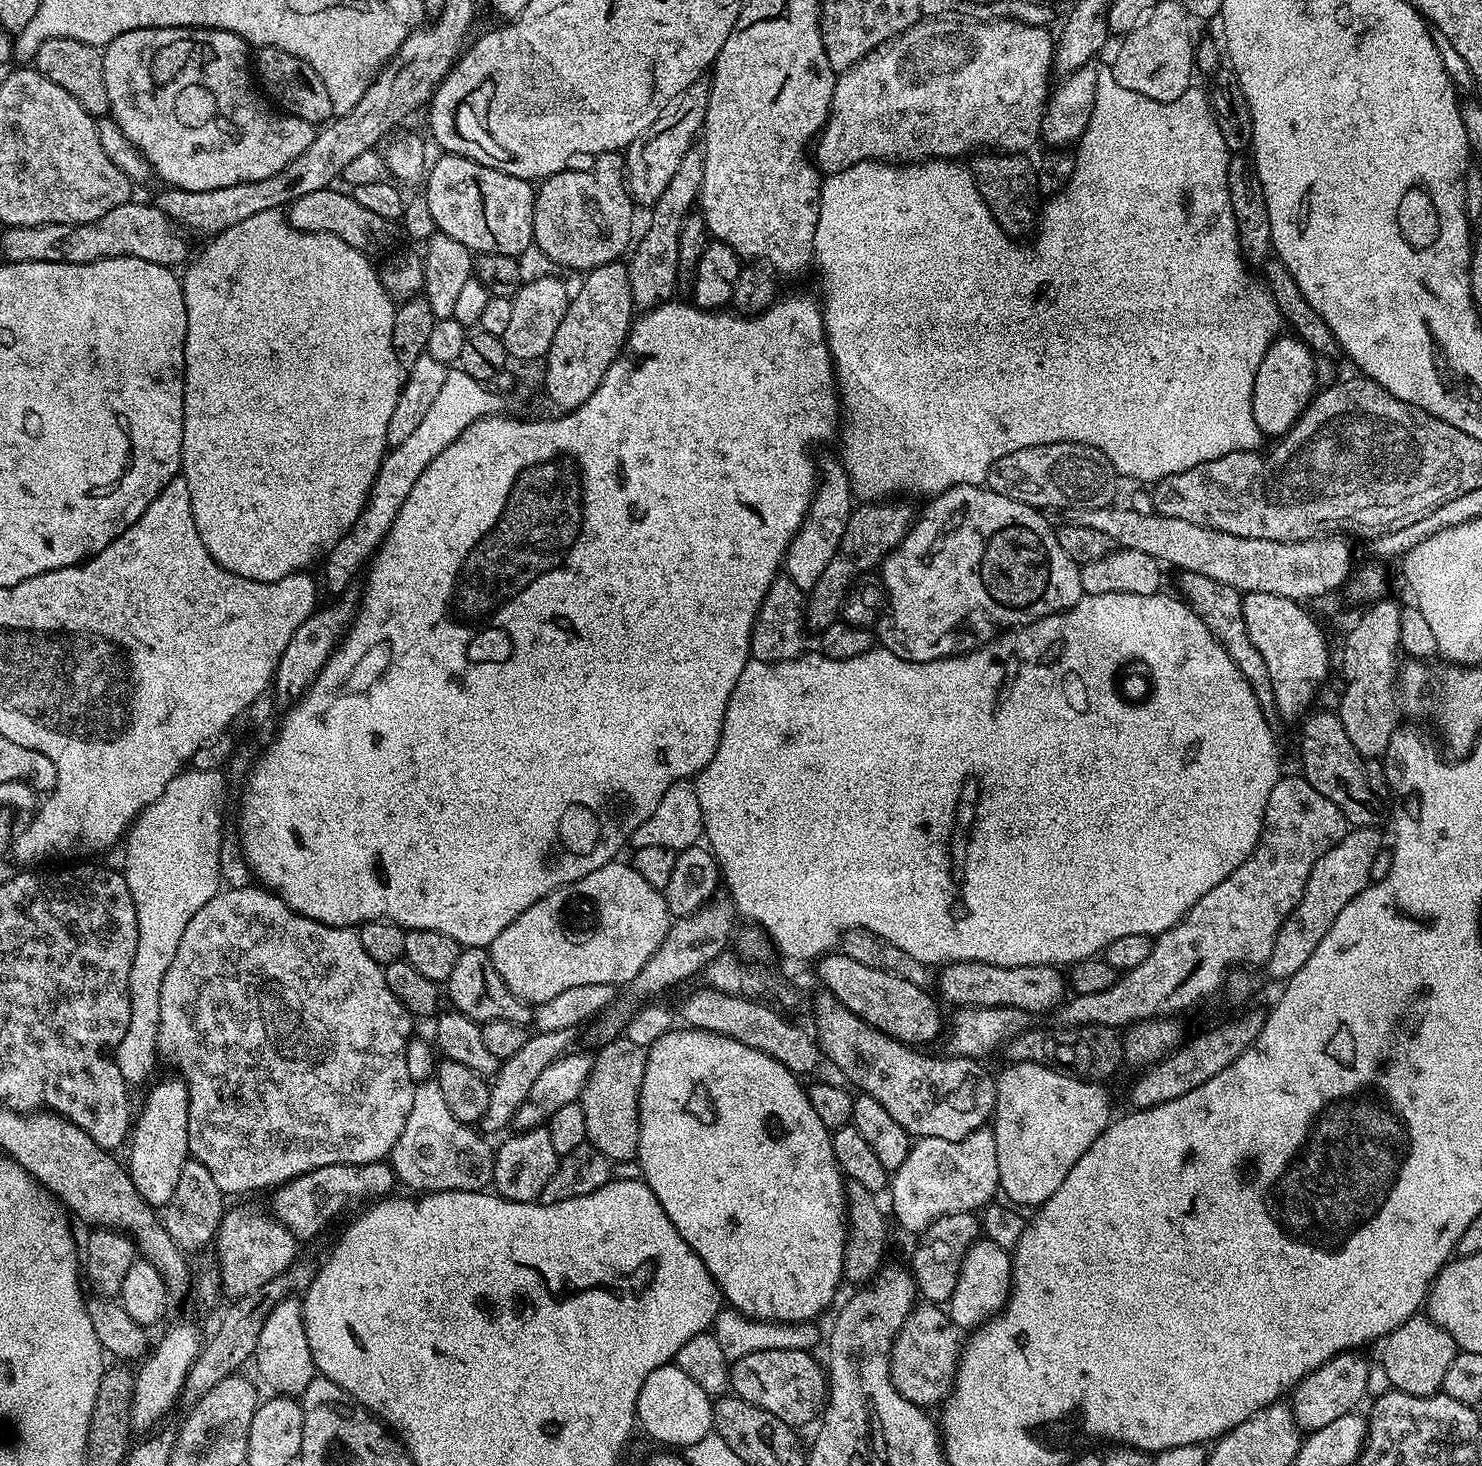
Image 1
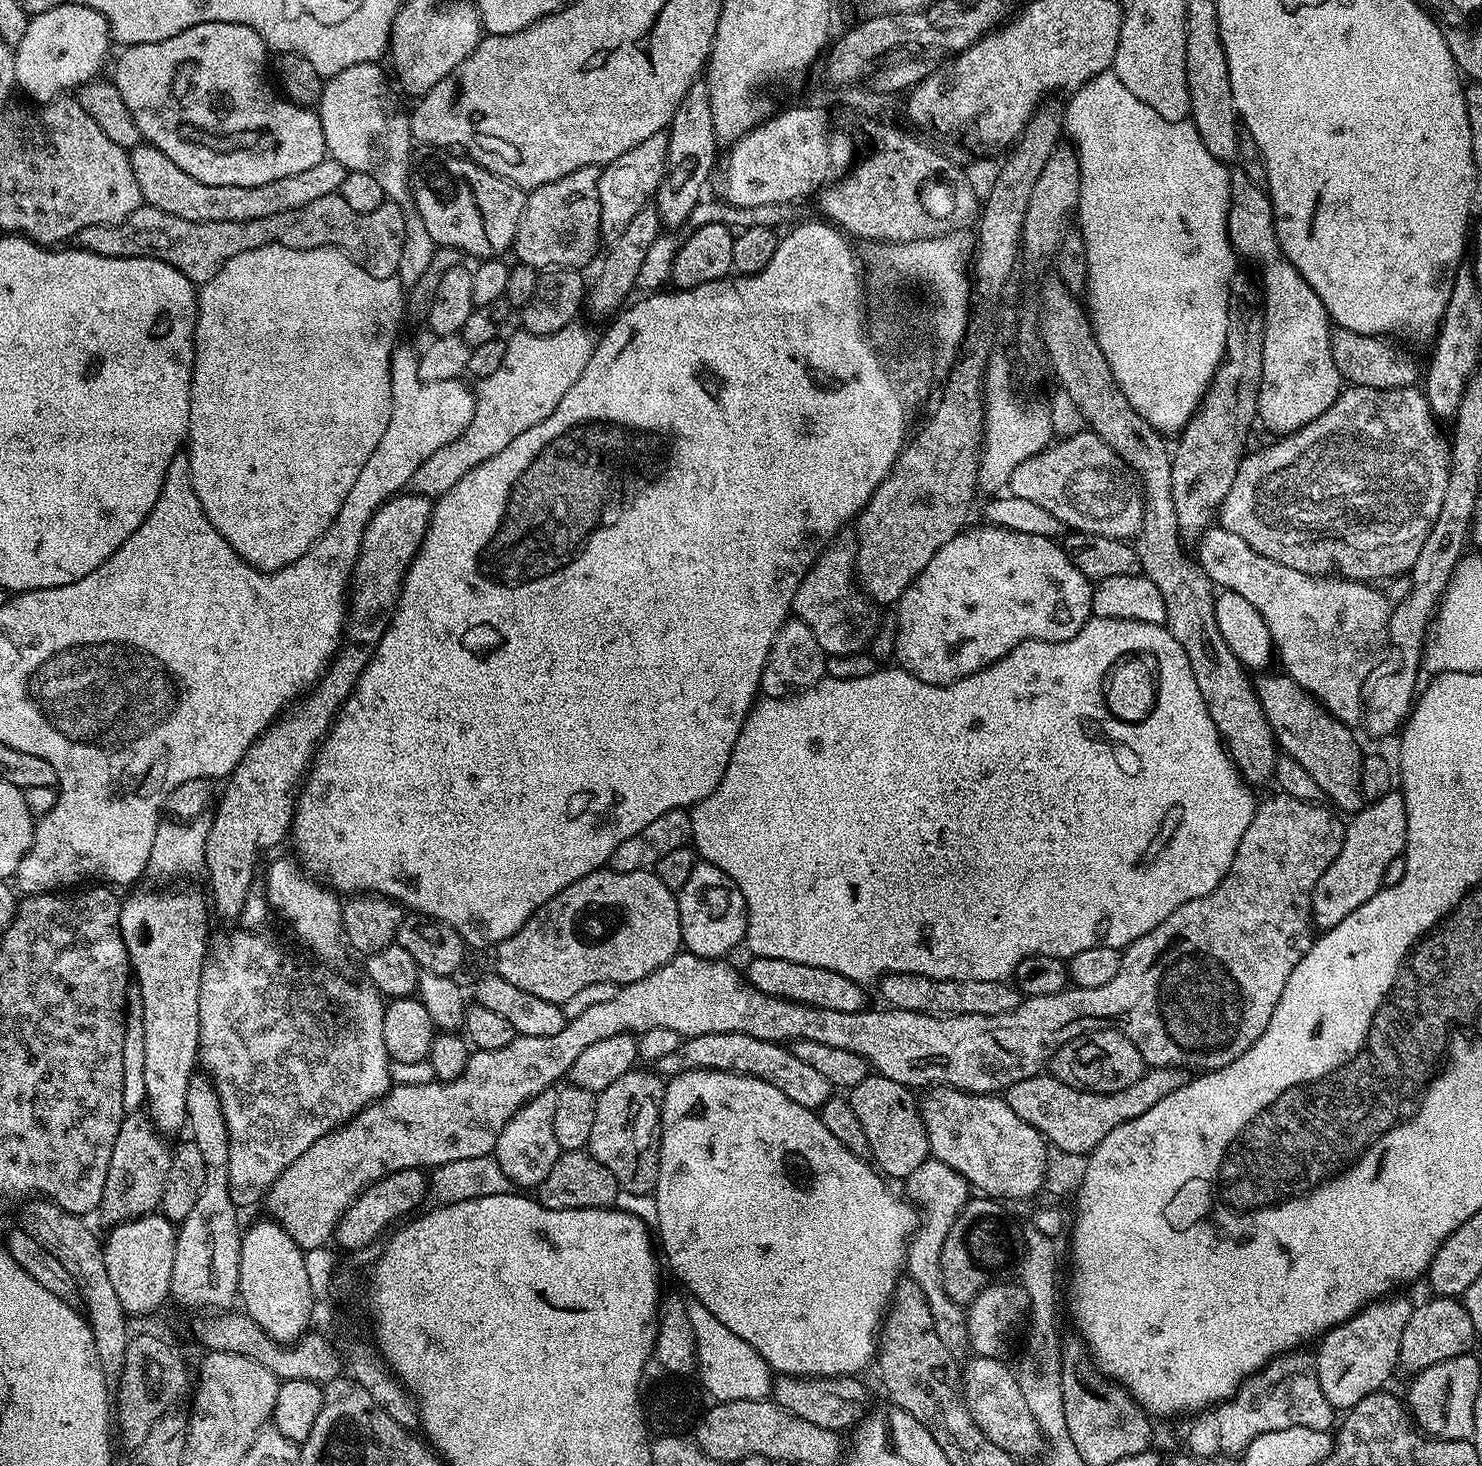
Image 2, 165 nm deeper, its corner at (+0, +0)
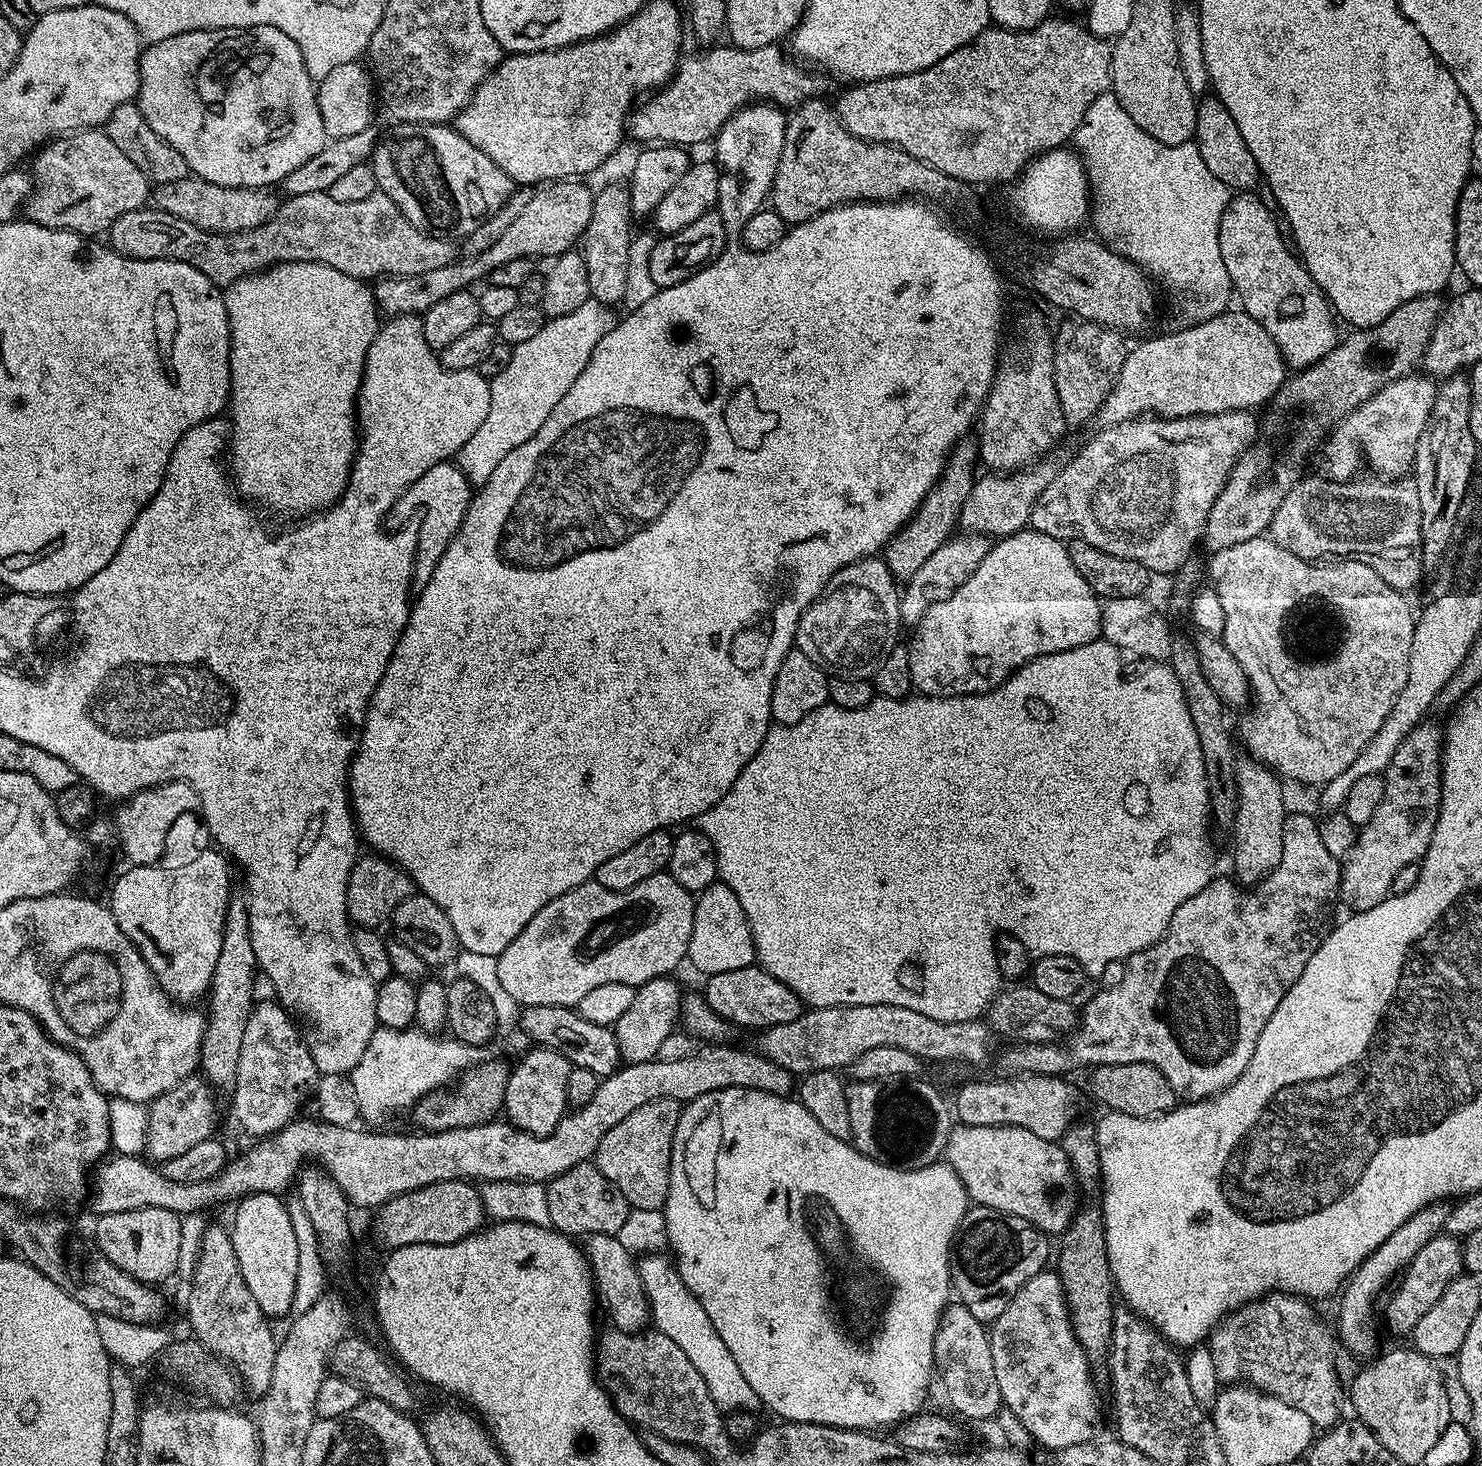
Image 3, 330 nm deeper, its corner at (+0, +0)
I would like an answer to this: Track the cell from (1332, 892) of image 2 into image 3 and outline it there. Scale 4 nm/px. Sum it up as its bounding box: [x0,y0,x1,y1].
[1339,722,1444,913]

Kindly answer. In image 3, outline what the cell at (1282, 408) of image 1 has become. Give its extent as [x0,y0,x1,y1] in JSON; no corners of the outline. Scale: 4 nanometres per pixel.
[1218,192,1340,370]

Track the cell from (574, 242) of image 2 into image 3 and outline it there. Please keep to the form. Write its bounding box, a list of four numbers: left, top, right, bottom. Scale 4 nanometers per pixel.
[374,178,593,318]

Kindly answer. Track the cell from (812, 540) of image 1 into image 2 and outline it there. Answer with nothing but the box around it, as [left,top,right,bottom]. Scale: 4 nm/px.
[792,530,878,657]

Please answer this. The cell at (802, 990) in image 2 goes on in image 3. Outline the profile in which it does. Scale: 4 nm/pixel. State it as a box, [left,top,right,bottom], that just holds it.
[702,966,802,1030]

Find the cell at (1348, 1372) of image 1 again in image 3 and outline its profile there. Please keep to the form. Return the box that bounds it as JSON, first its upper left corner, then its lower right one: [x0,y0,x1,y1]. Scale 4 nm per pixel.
[1338,1202,1452,1357]

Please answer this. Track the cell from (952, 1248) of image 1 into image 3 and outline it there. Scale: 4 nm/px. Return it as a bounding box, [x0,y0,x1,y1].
[952,1207,1049,1325]

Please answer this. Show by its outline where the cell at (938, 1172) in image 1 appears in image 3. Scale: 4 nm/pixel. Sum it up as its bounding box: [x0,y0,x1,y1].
[932,1302,1002,1420]

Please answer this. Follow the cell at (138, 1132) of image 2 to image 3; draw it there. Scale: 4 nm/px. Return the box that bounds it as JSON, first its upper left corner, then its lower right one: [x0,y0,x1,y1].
[146,1075,216,1162]

